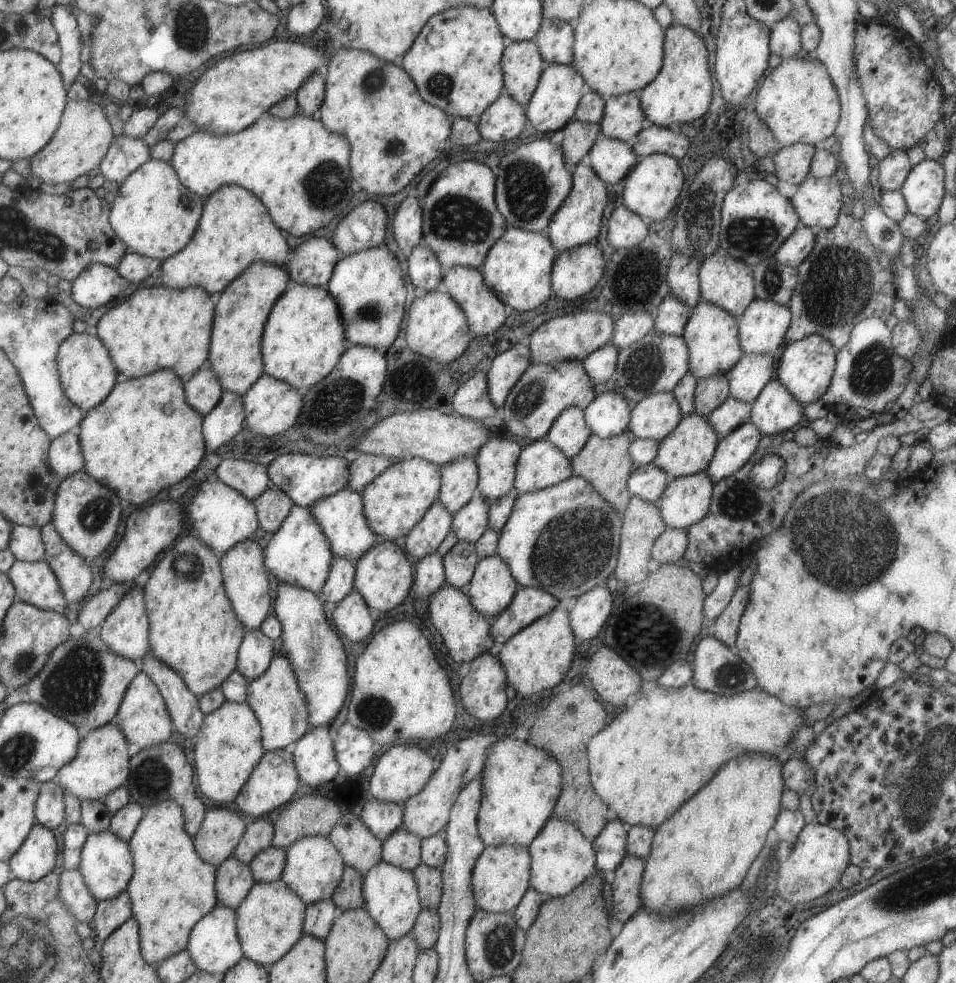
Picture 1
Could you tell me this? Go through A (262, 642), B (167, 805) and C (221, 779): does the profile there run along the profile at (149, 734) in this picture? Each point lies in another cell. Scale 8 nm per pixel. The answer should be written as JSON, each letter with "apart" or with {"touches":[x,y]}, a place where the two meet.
{"A":"apart","B":"apart","C":"apart"}

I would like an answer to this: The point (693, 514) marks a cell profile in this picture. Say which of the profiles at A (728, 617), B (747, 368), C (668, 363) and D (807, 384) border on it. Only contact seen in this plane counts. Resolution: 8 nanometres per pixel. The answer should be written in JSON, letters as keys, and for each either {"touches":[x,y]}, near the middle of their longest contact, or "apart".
{"A":"apart","B":"apart","C":"apart","D":"apart"}

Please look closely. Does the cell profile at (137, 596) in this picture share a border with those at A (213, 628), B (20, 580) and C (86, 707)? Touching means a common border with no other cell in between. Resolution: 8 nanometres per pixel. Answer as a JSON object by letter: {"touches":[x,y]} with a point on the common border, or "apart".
{"A":{"touches":[146,615]},"B":"apart","C":{"touches":[116,652]}}

